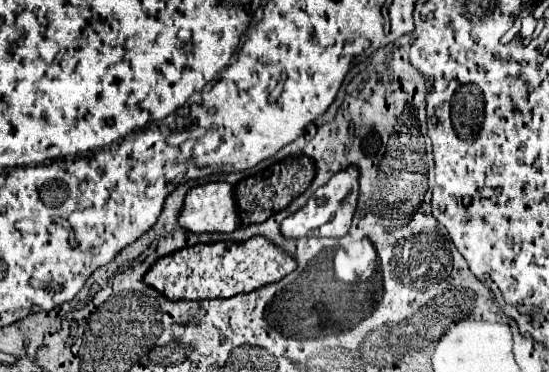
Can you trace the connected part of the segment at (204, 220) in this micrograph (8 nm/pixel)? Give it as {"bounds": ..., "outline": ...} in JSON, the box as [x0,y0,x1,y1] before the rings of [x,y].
{"bounds":[179,183,241,233],"outline":[[[205,183],[187,193],[179,221],[193,233],[229,233],[241,225],[233,187],[229,183]]]}

